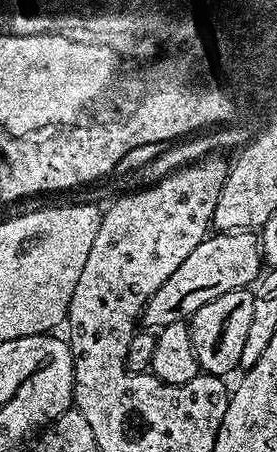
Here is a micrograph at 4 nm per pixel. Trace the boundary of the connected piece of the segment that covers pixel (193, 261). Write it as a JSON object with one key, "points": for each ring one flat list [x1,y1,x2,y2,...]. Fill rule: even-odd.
{"points":[[219,231,208,235,161,287,151,290,151,297,141,307,141,321,148,330,158,331,169,323,186,322,209,299,225,291,246,289,260,276,261,241,251,231],[252,280,252,281,251,281],[251,281,251,282,250,282]]}

